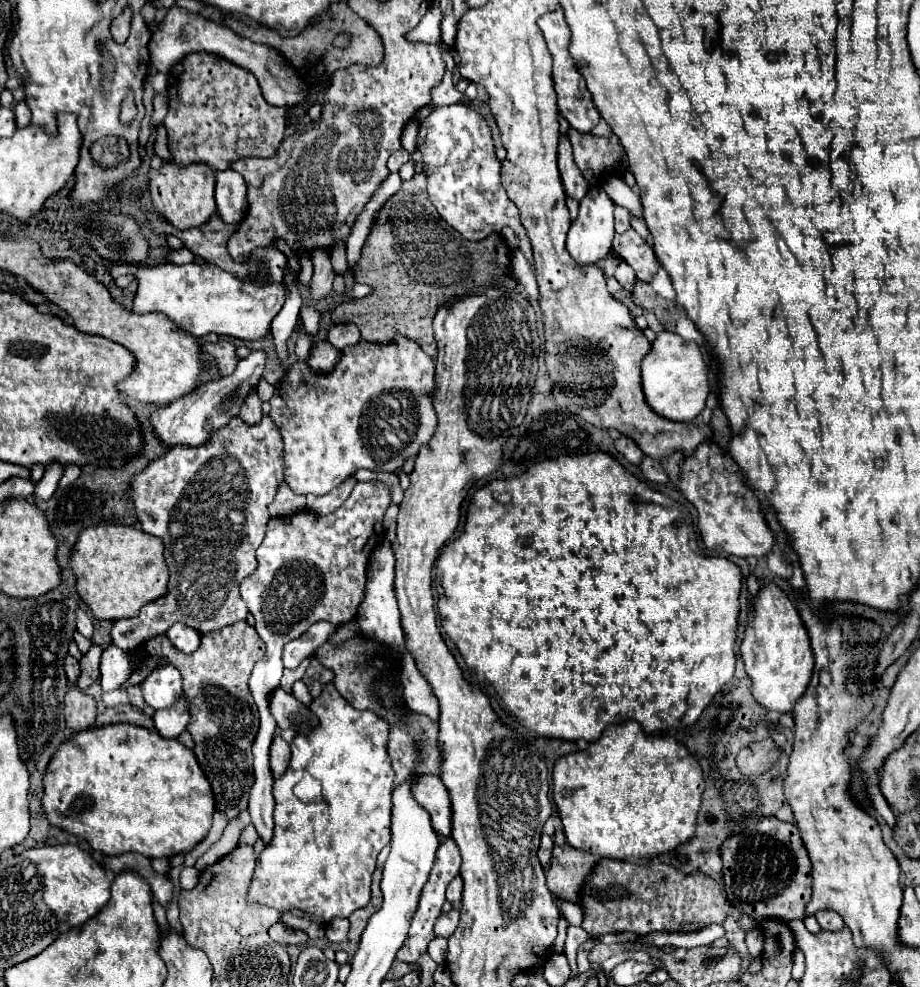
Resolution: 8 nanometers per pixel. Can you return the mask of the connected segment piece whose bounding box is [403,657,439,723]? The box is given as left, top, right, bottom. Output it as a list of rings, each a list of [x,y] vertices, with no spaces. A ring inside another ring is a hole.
[[[407,657],[407,667],[405,667],[405,683],[403,683],[403,697],[405,705],[409,705],[411,711],[427,715],[431,721],[439,721],[439,705],[437,697],[433,697],[429,689],[429,683],[425,681],[423,673],[417,669],[417,663],[411,663]]]

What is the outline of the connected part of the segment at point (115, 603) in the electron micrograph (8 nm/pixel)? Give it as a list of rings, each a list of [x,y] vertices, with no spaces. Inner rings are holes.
[[[91,525],[79,533],[69,565],[77,577],[77,593],[93,617],[117,621],[135,617],[143,605],[167,593],[169,569],[163,557],[163,543],[129,525]]]

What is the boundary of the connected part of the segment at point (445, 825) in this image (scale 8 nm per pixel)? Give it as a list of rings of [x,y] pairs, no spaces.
[[[419,775],[413,785],[413,797],[431,813],[435,833],[451,837],[449,791],[445,789],[443,781],[433,775]]]

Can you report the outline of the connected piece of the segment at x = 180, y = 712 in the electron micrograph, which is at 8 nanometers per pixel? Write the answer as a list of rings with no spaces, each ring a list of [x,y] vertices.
[[[181,693],[181,697],[177,697],[177,705],[155,711],[155,715],[153,715],[157,731],[167,739],[179,737],[185,731],[189,717],[191,717],[189,715],[189,699],[185,697],[185,693]]]

